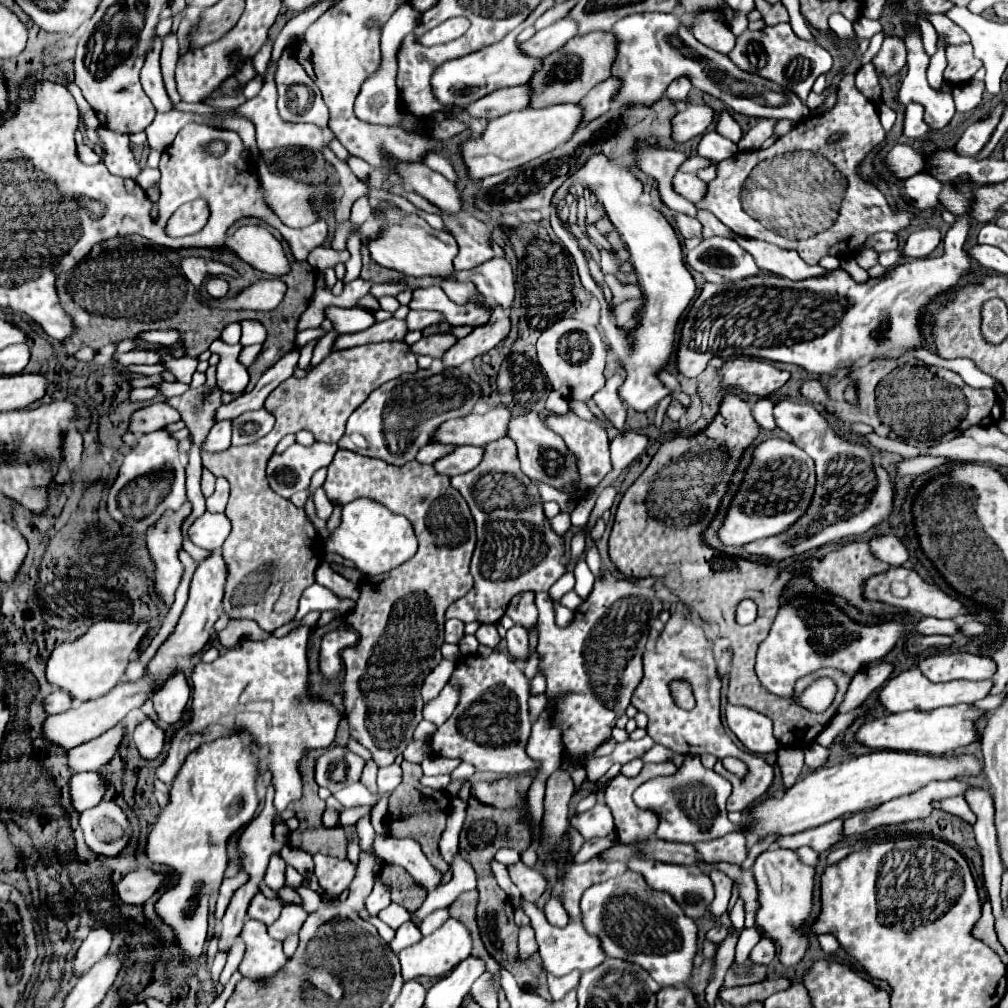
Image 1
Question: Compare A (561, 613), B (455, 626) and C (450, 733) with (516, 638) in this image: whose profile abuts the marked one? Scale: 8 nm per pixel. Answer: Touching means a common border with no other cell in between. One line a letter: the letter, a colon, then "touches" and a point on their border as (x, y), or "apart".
A: apart
B: apart
C: touches (511, 657)

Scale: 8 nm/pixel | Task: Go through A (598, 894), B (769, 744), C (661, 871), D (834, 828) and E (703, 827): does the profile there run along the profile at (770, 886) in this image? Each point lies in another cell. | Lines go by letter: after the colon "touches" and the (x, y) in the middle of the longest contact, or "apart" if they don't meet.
A: apart
B: apart
C: apart
D: touches (785, 847)
E: apart

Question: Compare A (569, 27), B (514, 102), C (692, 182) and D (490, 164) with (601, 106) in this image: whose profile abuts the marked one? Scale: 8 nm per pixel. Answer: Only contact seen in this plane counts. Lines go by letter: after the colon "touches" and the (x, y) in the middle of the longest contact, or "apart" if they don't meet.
A: apart
B: apart
C: apart
D: touches (582, 114)

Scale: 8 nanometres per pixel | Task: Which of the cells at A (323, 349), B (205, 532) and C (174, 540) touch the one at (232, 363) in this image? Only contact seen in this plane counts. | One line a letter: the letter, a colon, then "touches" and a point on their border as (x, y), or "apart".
A: apart
B: apart
C: apart

